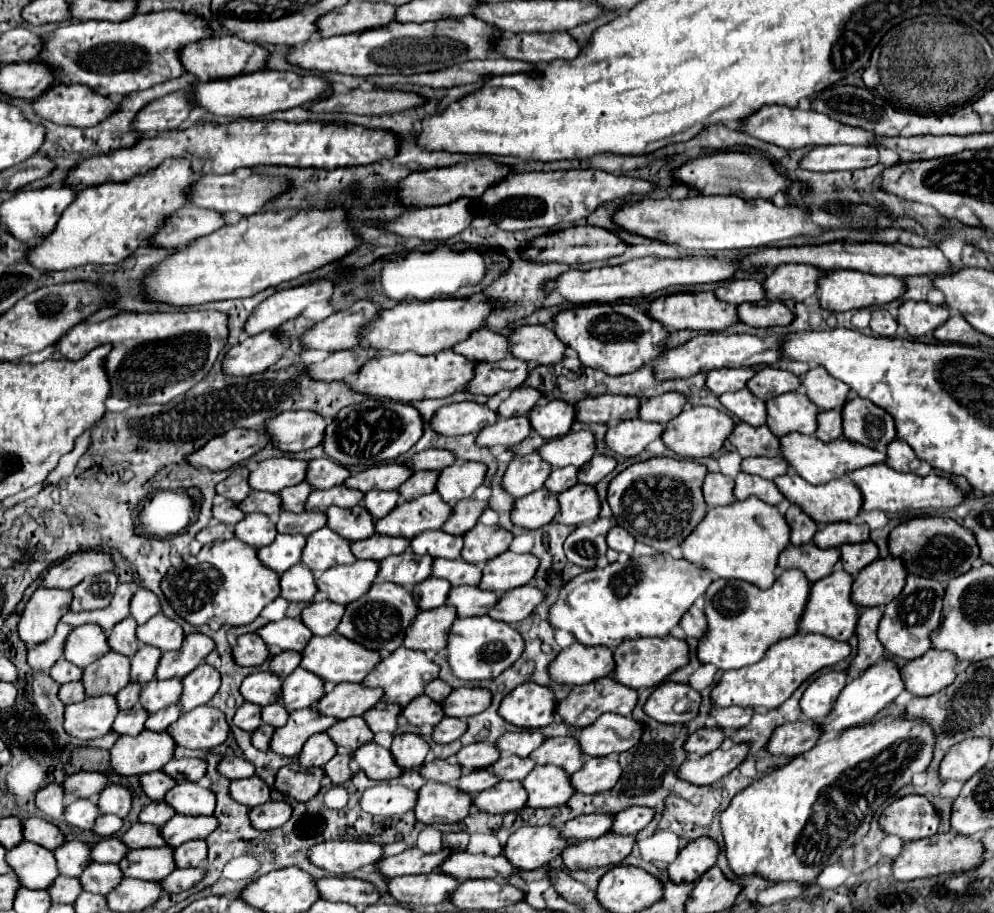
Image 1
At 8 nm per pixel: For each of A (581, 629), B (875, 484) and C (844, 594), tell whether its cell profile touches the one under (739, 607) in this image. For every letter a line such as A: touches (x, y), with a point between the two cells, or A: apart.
A: touches (708, 586)
B: apart
C: touches (805, 606)

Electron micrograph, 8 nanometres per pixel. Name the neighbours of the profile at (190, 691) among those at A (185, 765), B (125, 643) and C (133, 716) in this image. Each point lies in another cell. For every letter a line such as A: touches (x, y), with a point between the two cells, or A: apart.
A: apart
B: apart
C: apart

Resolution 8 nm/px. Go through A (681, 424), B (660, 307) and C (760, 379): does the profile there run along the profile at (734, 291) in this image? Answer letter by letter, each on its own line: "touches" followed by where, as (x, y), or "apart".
A: apart
B: touches (723, 300)
C: apart

